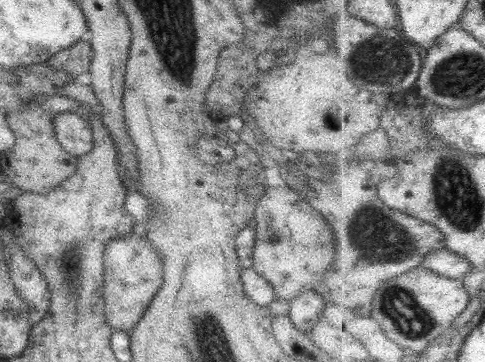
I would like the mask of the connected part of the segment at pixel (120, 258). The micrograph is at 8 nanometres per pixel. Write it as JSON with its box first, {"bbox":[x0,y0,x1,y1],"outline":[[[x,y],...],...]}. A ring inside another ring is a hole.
{"bbox":[101,234,163,334],"outline":[[[133,234],[109,241],[103,249],[101,259],[104,269],[105,321],[112,330],[129,334],[163,283],[163,259],[145,236],[138,237]]]}

